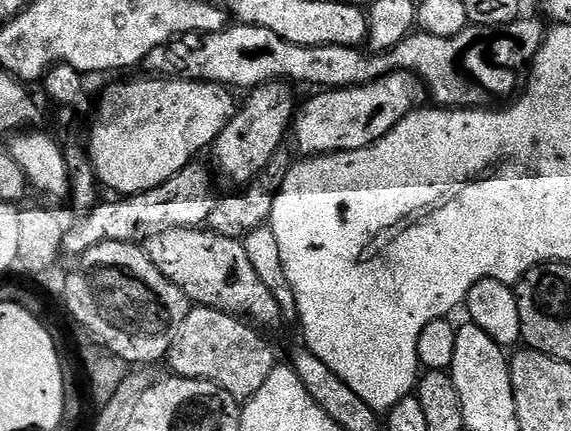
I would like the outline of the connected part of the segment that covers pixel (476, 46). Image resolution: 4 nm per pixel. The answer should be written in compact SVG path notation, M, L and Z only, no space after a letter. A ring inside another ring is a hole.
M522 18L498 28L470 26L451 38L435 38L435 34L417 30L389 52L349 49L347 46L295 46L295 42L287 42L287 38L279 38L279 34L274 34L272 30L263 30L263 26L233 22L218 32L188 32L173 37L165 43L165 47L156 48L151 50L151 54L147 54L143 68L144 71L149 71L146 73L157 78L202 80L205 84L220 84L233 90L252 90L261 84L270 84L273 80L292 82L294 85L314 84L317 87L314 89L317 90L356 88L359 84L370 84L373 80L390 76L392 72L409 72L421 81L428 95L429 92L433 95L434 105L442 108L480 108L492 105L489 104L492 100L508 101L522 87L533 67L533 60L539 54L541 43L545 40L546 25L538 20ZM329 56L350 56L353 65L345 60L332 60Z

